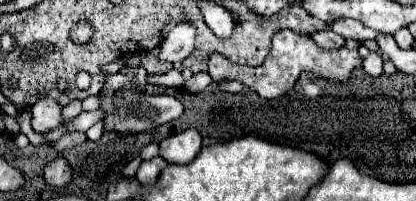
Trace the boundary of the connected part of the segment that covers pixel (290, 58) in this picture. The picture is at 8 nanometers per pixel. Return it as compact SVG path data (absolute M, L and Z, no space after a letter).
M280 30L272 36L270 54L262 62L262 66L258 66L258 68L234 66L222 54L212 54L210 62L208 62L208 74L212 74L214 80L222 80L222 78L238 80L244 86L248 86L250 90L258 92L262 98L272 100L272 98L280 98L280 96L288 94L290 90L294 90L296 80L302 72L310 72L310 74L314 74L318 78L324 78L324 80L330 80L330 82L348 82L350 76L352 76L352 70L360 68L360 66L362 66L362 58L356 50L348 50L348 48L340 48L340 50L332 50L332 52L322 50L308 36L300 36L292 30Z

